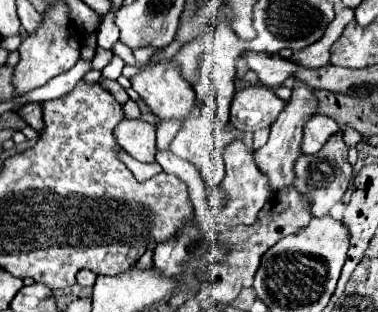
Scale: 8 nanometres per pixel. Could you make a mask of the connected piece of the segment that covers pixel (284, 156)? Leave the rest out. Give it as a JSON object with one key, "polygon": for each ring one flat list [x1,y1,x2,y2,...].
{"polygon":[[300,82,292,90,292,98,288,100,286,108,280,112,278,120,272,124,268,142,260,150,254,152,256,164,270,178,272,190,280,190,280,188,292,184,292,180,294,180,294,164,302,156,302,130,304,130,304,124,316,114,316,108,318,108,318,98,314,94,314,88,308,88,308,84]]}

